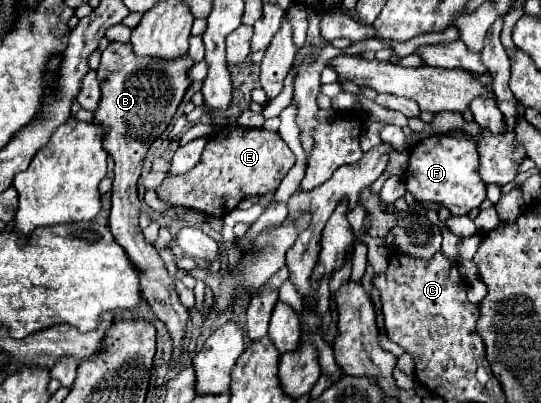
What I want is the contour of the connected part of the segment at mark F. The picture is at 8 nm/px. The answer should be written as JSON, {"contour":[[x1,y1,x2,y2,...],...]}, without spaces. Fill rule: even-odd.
{"contour":[[437,133,419,141,411,149,409,167,405,171,405,187,417,201,439,203,447,207,451,215,467,215,471,209,479,207,487,195,487,187,483,187,483,181,475,171,477,165,479,155,475,151,475,143]]}

